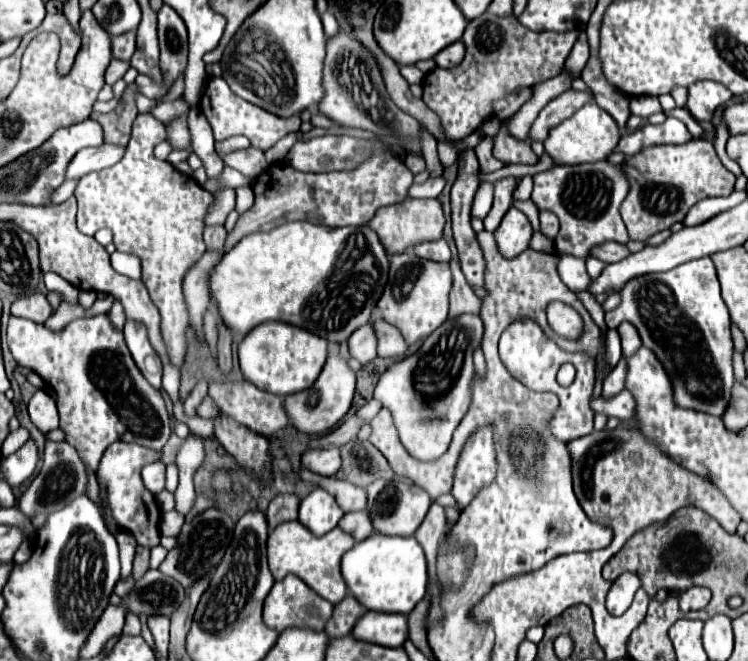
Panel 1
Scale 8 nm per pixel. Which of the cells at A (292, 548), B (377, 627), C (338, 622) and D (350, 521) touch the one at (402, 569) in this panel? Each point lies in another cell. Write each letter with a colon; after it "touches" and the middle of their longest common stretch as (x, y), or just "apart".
A: touches (340, 568)
B: touches (387, 611)
C: touches (358, 600)
D: touches (366, 538)

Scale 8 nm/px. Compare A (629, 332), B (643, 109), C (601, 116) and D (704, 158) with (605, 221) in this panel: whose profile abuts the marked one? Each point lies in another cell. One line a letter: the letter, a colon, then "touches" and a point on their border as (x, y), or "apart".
A: apart
B: apart
C: touches (581, 163)
D: touches (622, 202)

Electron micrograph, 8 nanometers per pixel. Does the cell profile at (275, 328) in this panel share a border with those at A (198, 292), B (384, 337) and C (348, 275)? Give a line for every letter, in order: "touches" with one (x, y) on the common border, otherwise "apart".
A: apart
B: apart
C: touches (292, 325)

